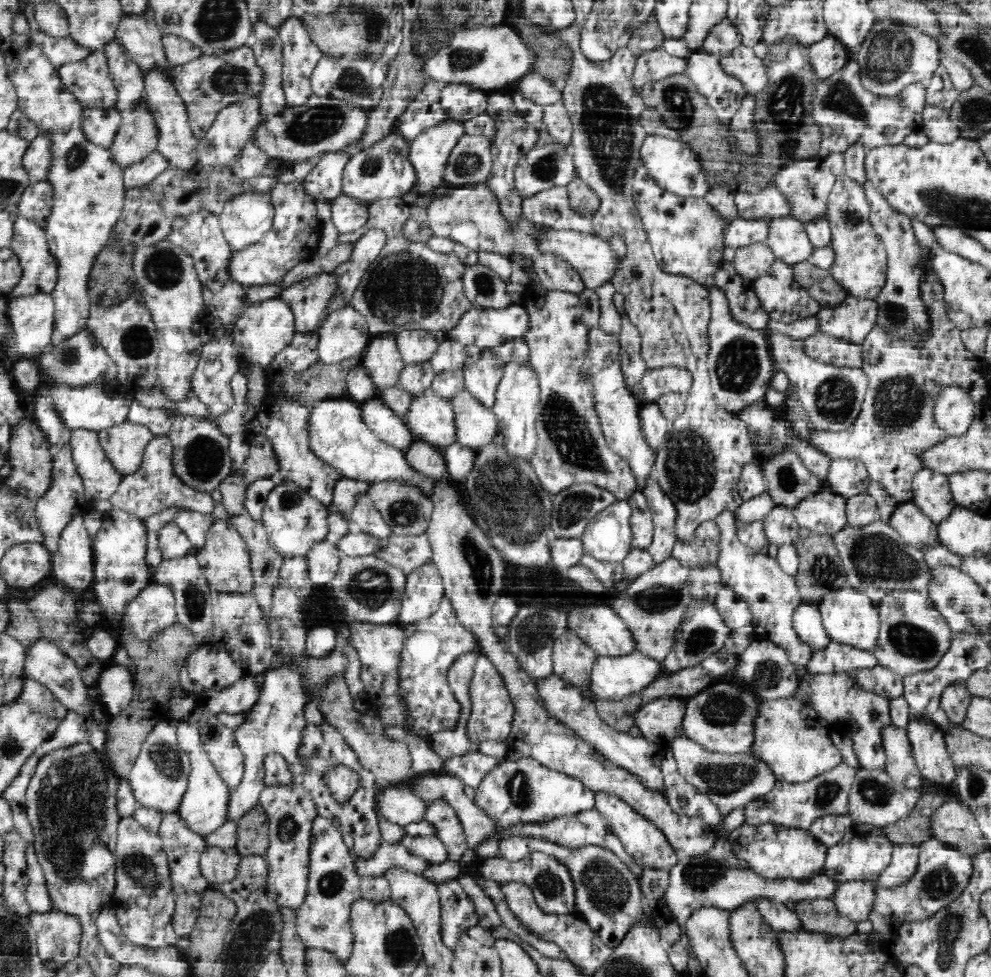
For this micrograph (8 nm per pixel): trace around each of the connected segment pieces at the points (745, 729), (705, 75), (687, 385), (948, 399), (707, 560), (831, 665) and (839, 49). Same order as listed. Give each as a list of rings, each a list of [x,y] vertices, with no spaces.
[[[715,683],[685,700],[683,734],[710,752],[746,755],[753,737],[751,720],[755,717],[758,705],[759,701],[745,688],[737,684]]]
[[[703,48],[688,53],[685,73],[692,79],[696,90],[708,100],[719,122],[730,127],[747,98],[741,80],[722,72],[719,59]]]
[[[665,367],[662,369],[648,370],[643,384],[634,388],[636,398],[645,399],[652,403],[663,394],[670,392],[685,395],[693,387],[693,376],[681,367]]]
[[[960,385],[941,386],[932,403],[936,426],[946,437],[963,436],[974,420],[975,403],[969,389]]]
[[[708,519],[702,521],[694,531],[693,537],[687,541],[678,539],[672,550],[670,551],[670,559],[672,561],[689,568],[718,568],[718,560],[720,560],[720,552],[722,552],[722,527],[718,526],[716,519]]]
[[[837,642],[813,650],[806,668],[813,674],[838,674],[878,663],[872,652]]]
[[[832,36],[824,37],[820,42],[815,42],[805,47],[805,55],[811,69],[819,79],[831,75],[838,67],[849,61],[848,48]]]

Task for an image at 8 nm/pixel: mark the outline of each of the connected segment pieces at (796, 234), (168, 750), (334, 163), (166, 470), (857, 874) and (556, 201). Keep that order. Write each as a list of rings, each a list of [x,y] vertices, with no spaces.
[[[767,217],[765,221],[767,233],[764,244],[771,250],[775,260],[780,260],[786,264],[794,264],[801,260],[808,259],[812,250],[807,234],[802,228],[802,222],[794,217]]]
[[[170,719],[158,720],[143,736],[134,766],[127,776],[128,785],[138,806],[152,808],[162,814],[175,813],[188,782],[189,760],[179,749],[177,736]]]
[[[327,153],[319,164],[301,181],[302,192],[312,199],[314,204],[318,202],[332,203],[340,195],[341,190],[341,174],[347,158],[343,158],[341,154]]]
[[[168,434],[155,436],[149,446],[146,446],[138,470],[123,475],[116,492],[109,498],[109,501],[114,509],[134,515],[142,521],[158,512],[170,510],[170,508],[211,514],[215,505],[210,492],[194,489],[178,475],[176,463],[174,463],[173,441]]]
[[[856,825],[850,836],[844,838],[838,846],[828,848],[826,852],[823,874],[827,876],[836,886],[846,881],[878,881],[881,872],[890,864],[892,844],[886,838],[875,834],[873,826]]]
[[[556,186],[556,188],[523,197],[522,210],[525,220],[536,227],[574,230],[582,234],[597,236],[591,219],[571,209],[566,187]]]

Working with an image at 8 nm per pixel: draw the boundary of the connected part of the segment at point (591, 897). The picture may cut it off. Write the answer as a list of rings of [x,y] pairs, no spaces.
[[[508,838],[500,842],[498,856],[508,863],[517,864],[536,852],[548,854],[570,867],[576,887],[578,887],[576,914],[584,918],[604,944],[611,949],[622,942],[636,920],[642,920],[650,914],[648,909],[641,907],[639,886],[629,874],[628,867],[607,849],[593,845],[570,849],[554,842]]]

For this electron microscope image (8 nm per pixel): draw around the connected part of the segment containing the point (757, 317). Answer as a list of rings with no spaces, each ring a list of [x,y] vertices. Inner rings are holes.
[[[723,261],[717,268],[713,286],[728,299],[732,322],[746,329],[766,331],[769,319],[760,309],[760,302],[751,287],[752,281],[743,279],[732,262]]]

